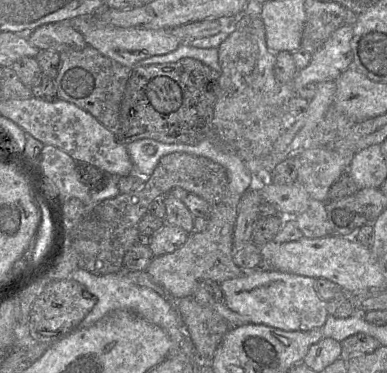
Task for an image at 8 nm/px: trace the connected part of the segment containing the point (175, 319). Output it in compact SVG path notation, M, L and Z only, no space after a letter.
M77 269L71 279L83 284L95 296L96 304L89 314L81 321L77 329L93 325L108 313L115 310L126 310L145 321L161 328L169 337L172 348L167 357L175 356L180 352L180 344L184 338L185 325L181 314L167 300L152 289L141 287L131 281L124 273L94 275L84 269Z

